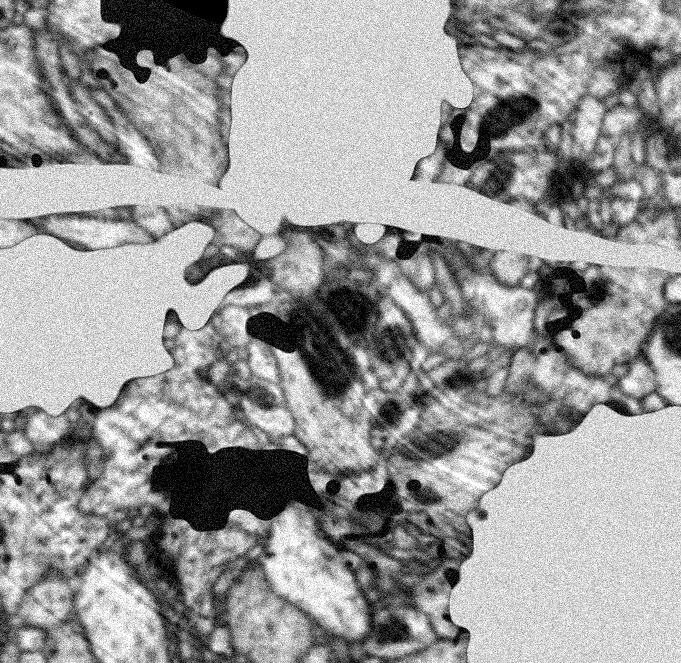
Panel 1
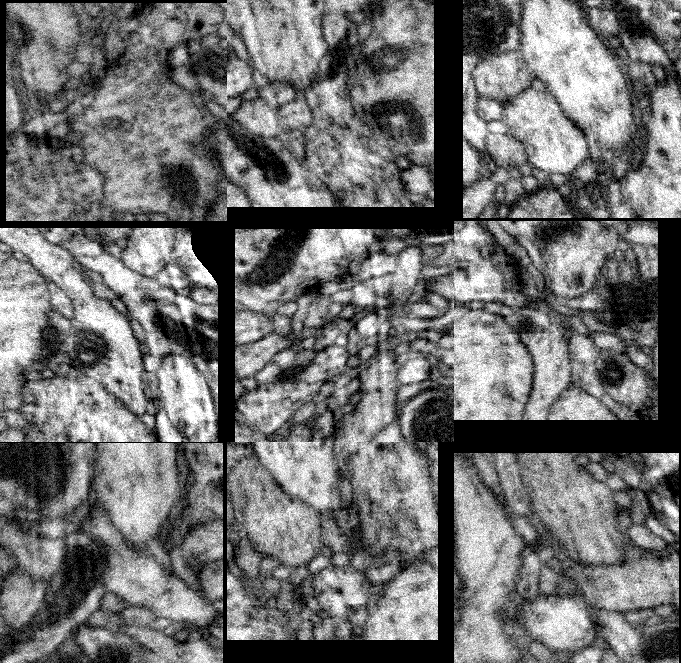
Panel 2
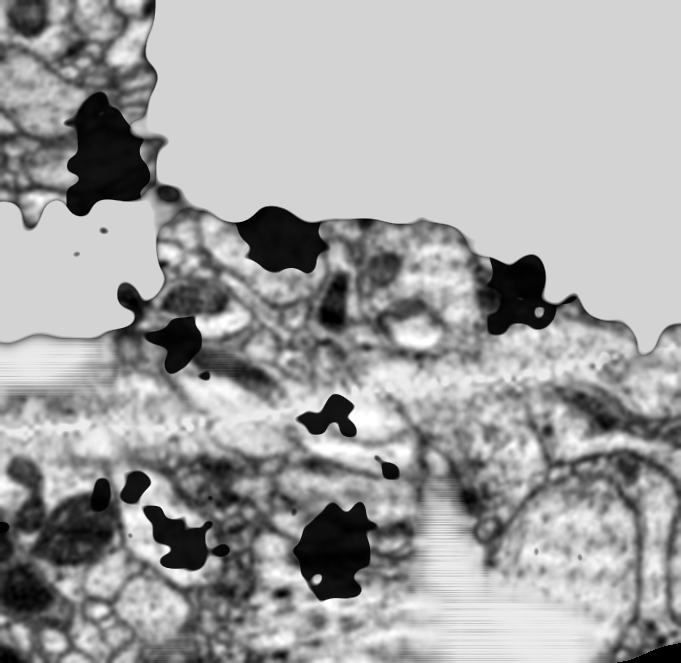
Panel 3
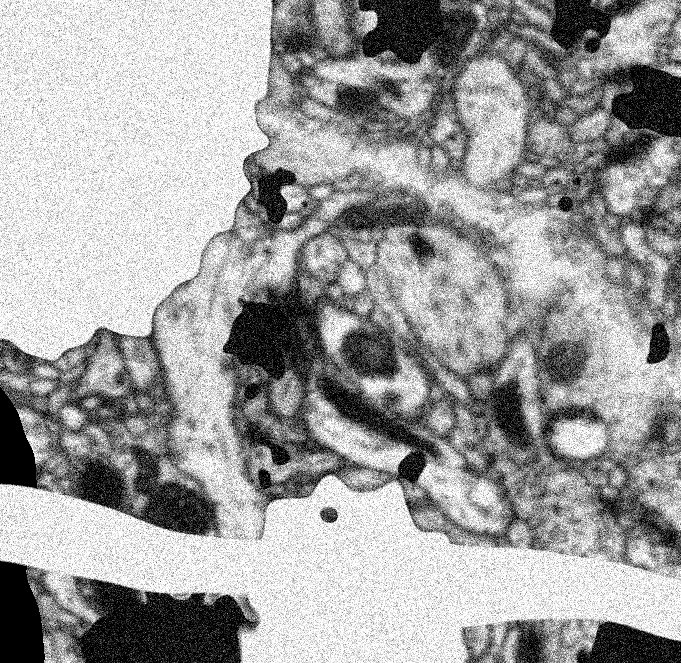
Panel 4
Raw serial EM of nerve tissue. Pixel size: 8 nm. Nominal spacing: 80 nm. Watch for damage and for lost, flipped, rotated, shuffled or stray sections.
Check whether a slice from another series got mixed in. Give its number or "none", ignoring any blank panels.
none

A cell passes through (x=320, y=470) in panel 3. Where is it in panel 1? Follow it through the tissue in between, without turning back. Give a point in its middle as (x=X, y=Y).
(x=273, y=635)

